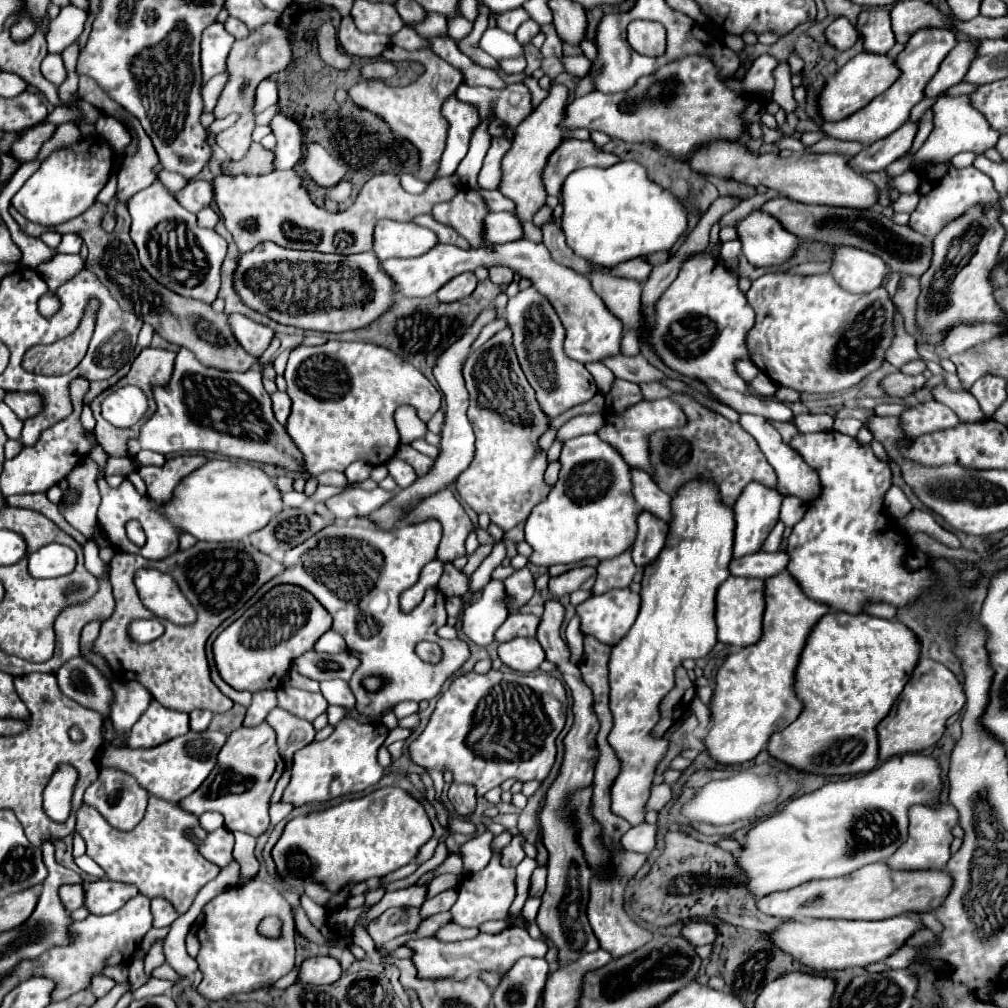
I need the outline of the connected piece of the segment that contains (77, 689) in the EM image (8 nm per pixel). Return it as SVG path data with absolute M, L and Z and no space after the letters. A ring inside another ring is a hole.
M75 657L75 659L67 661L55 673L55 677L59 681L61 691L67 697L101 713L103 717L109 717L109 711L111 711L109 709L109 701L111 701L109 683L83 657Z

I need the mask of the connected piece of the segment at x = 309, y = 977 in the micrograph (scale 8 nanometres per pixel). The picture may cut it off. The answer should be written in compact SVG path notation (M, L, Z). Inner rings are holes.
M331 955L311 957L301 965L299 981L327 985L327 983L335 983L341 977L341 973L343 973L341 963L335 957L331 957Z

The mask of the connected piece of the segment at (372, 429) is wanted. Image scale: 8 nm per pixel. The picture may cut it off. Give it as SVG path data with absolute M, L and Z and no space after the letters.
M327 341L321 347L297 347L289 357L285 379L287 395L293 401L293 409L287 419L287 433L305 455L307 471L315 477L325 471L345 471L353 461L365 461L371 467L385 465L399 445L399 433L393 421L395 409L399 405L411 405L419 419L427 423L441 407L441 391L433 387L423 373L399 355L369 343Z

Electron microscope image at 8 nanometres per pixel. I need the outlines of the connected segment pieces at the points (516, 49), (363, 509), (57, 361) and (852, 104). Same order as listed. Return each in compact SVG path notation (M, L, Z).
M487 29L479 41L479 47L489 53L491 57L499 59L509 59L509 57L519 57L523 53L523 47L517 43L515 35L505 33L503 29Z
M381 487L373 491L365 489L349 489L343 491L337 497L331 497L325 501L327 509L337 517L337 519L349 519L349 517L367 517L379 507L383 507L391 497L395 497L395 491L385 491Z
M93 301L89 309L85 309L83 321L75 333L51 345L33 347L31 351L25 353L23 363L35 363L35 373L43 373L43 375L61 375L65 373L65 369L69 369L69 365L77 365L79 353L87 351L89 339L93 335L95 309L97 309L97 303Z
M869 51L855 55L851 61L845 63L845 67L841 67L841 71L837 71L833 77L827 79L827 85L819 97L821 117L825 121L841 121L853 115L855 111L863 109L871 99L875 99L875 95L881 95L883 91L887 91L897 81L899 75L901 75L901 69L895 65L895 57L869 53Z

